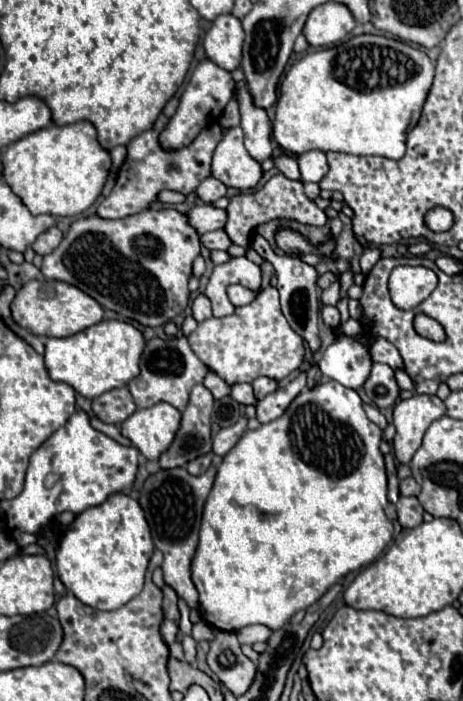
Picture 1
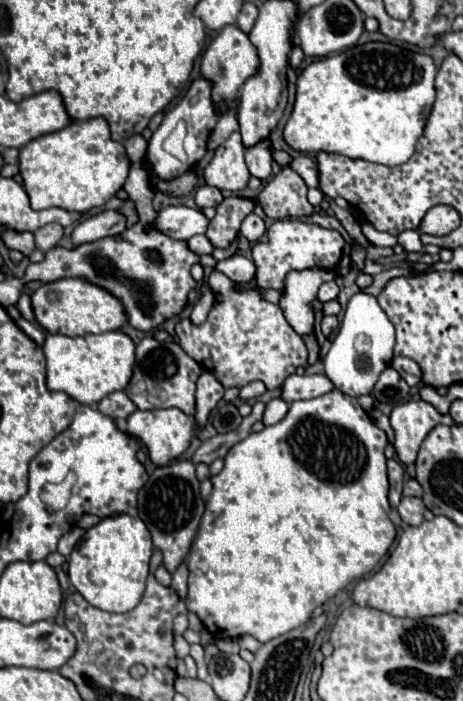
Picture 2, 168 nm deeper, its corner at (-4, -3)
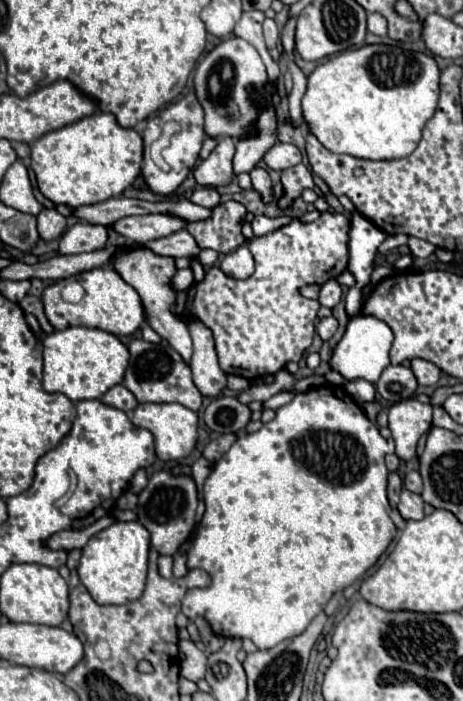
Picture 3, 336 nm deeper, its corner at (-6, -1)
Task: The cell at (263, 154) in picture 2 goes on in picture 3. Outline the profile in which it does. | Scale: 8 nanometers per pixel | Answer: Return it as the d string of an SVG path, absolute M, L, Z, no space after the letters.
M253 168L249 174L251 174L253 188L261 194L263 202L265 202L265 204L273 202L273 186L271 186L271 178L269 178L267 170L263 170L263 168Z

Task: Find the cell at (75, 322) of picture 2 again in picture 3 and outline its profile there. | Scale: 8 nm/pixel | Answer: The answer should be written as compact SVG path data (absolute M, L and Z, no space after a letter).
M103 266L103 268L89 270L83 274L85 296L79 304L67 304L61 298L63 286L65 282L57 282L45 288L43 292L45 314L55 330L65 330L67 326L87 326L87 328L99 328L99 330L111 332L115 336L131 336L145 322L145 308L141 304L139 294L111 266Z

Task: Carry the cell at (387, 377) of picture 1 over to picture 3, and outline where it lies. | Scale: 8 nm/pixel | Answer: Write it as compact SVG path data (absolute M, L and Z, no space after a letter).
M387 366L377 382L377 392L387 402L407 400L417 390L417 378L409 366Z

